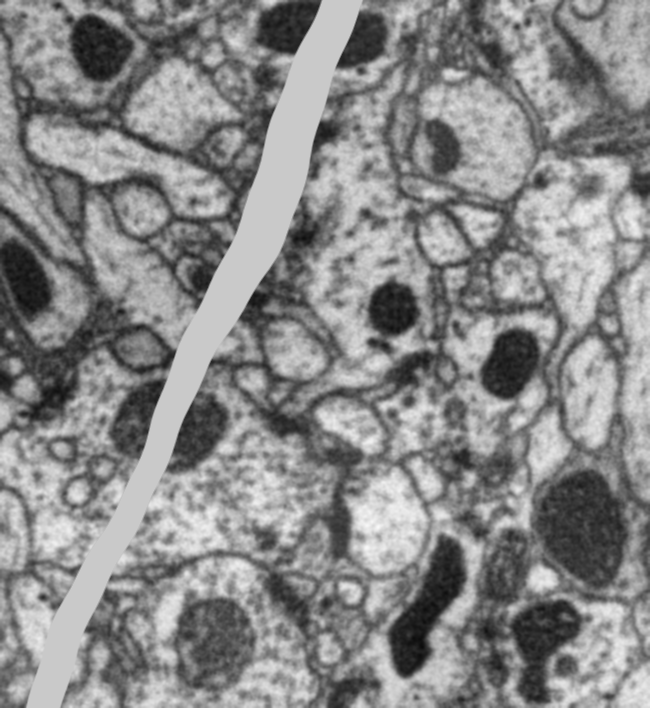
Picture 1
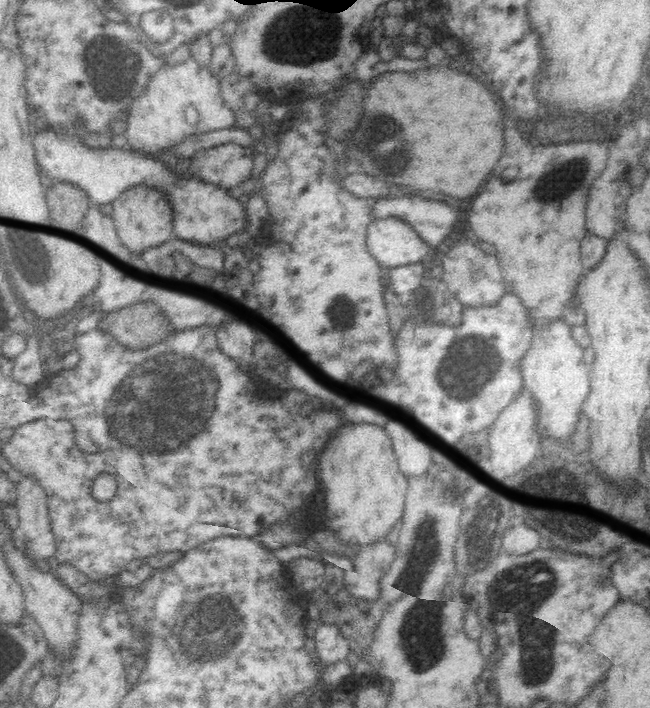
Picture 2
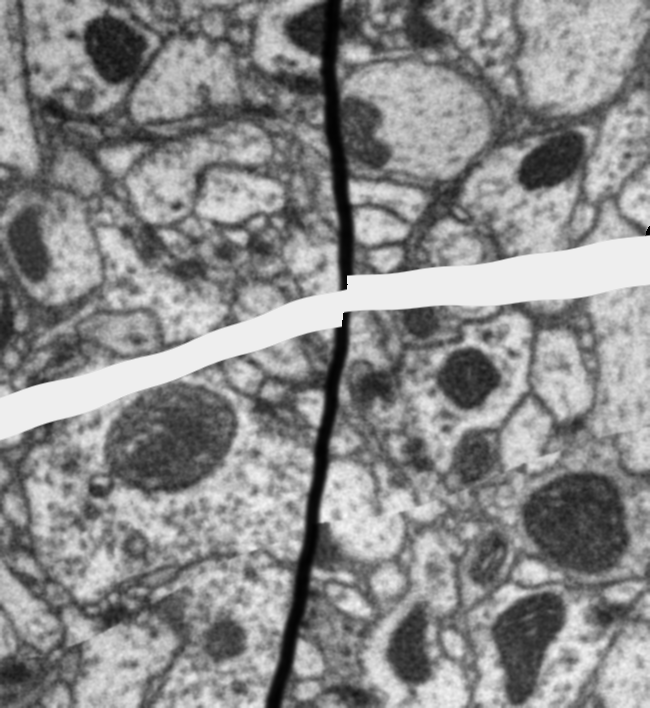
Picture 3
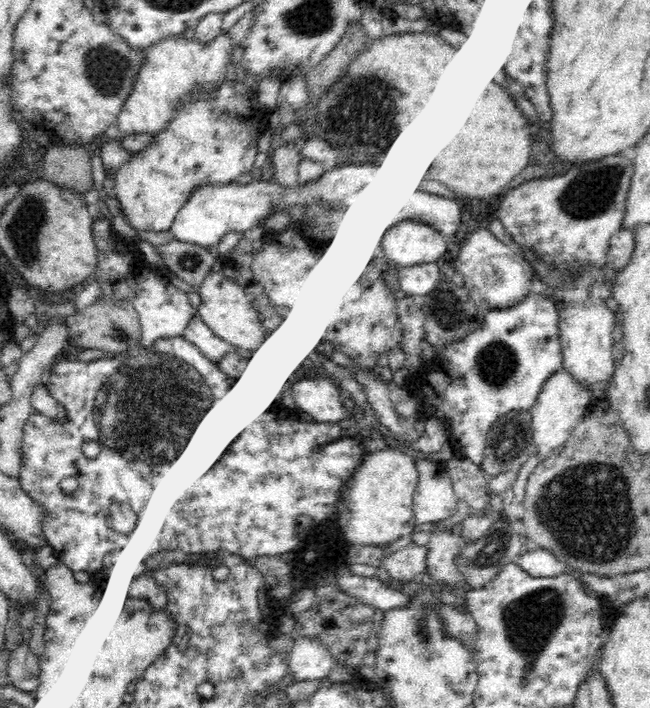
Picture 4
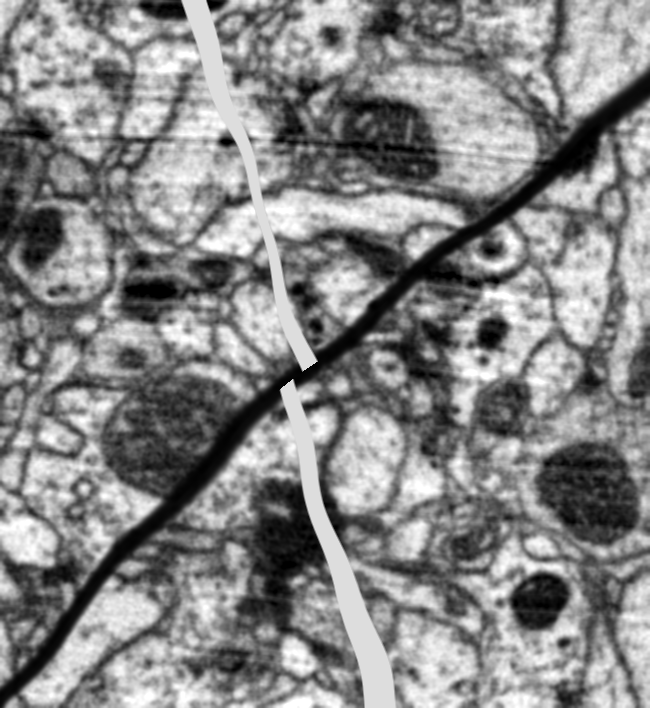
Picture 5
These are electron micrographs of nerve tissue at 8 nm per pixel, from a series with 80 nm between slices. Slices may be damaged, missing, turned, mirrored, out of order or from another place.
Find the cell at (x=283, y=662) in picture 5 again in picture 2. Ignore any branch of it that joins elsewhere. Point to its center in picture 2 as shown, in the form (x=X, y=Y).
(x=331, y=645)

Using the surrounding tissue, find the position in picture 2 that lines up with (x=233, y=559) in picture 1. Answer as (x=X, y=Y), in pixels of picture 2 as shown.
(x=235, y=544)

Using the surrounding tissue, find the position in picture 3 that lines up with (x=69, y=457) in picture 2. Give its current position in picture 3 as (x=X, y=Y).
(x=52, y=485)

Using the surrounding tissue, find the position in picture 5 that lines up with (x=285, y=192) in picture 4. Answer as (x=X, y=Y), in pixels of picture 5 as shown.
(x=327, y=204)

